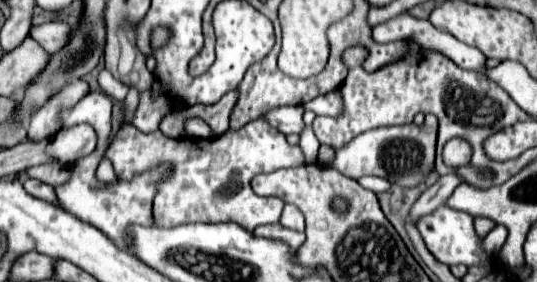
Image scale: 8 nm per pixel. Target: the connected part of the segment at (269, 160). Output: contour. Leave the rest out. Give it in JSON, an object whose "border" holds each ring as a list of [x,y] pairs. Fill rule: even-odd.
{"border":[[[257,119],[239,131],[227,131],[213,141],[203,139],[171,139],[161,131],[141,133],[133,125],[121,125],[115,133],[107,159],[111,159],[117,177],[133,177],[151,165],[171,163],[173,177],[159,185],[153,201],[153,221],[159,227],[175,227],[181,223],[237,223],[245,231],[259,225],[277,223],[283,211],[283,201],[275,197],[259,197],[251,189],[251,179],[261,173],[271,173],[281,167],[299,167],[305,163],[303,151],[287,143],[285,135],[273,129],[265,119]]]}

